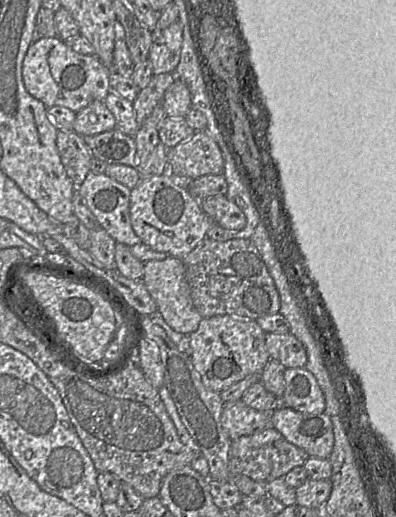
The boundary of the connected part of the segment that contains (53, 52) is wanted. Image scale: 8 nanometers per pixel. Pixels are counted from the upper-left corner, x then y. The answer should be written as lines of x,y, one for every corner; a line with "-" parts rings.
59,37
33,41
22,61
22,79
26,90
47,108
63,106
78,112
94,100
104,101
111,92
110,70
95,55
72,50

